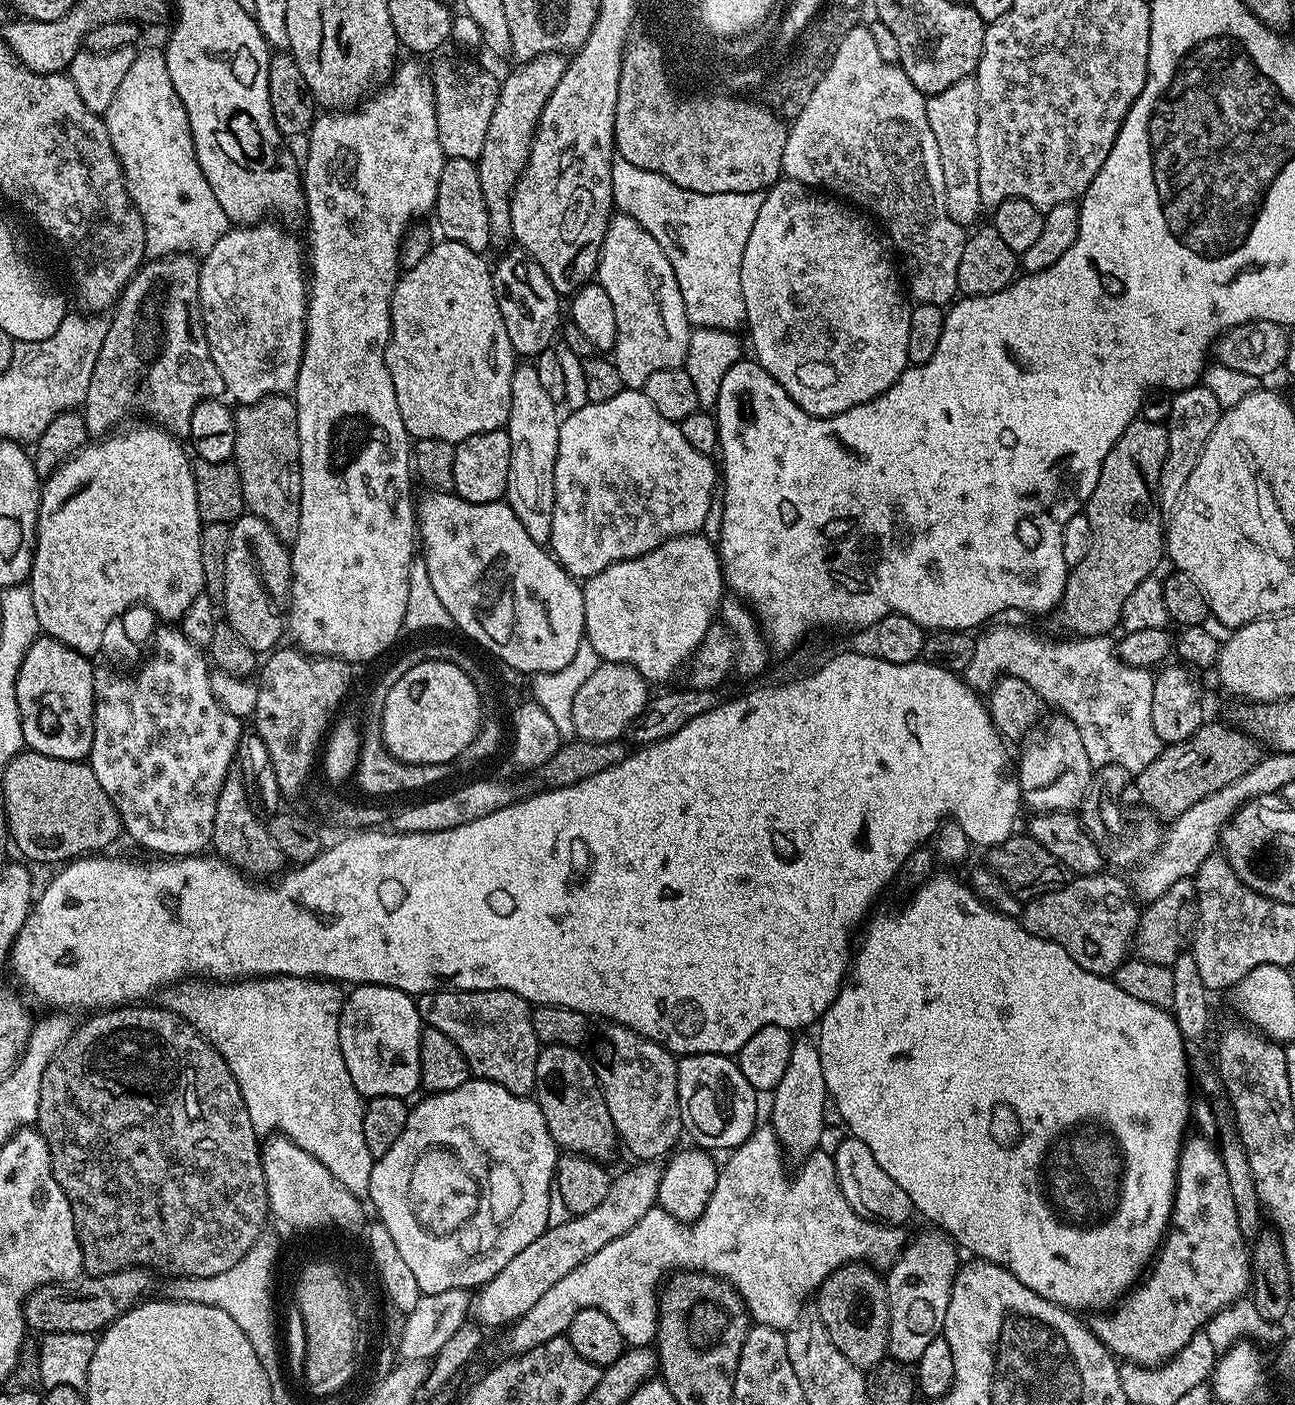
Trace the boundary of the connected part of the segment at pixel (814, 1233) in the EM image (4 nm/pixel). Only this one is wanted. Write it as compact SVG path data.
M758 1126L752 1132L751 1138L746 1143L740 1145L731 1153L732 1156L719 1169L716 1177L716 1185L714 1186L714 1194L710 1198L710 1202L706 1206L706 1210L700 1215L697 1220L691 1223L674 1218L670 1214L666 1214L666 1210L662 1207L651 1208L646 1210L646 1214L642 1214L642 1218L638 1218L638 1222L634 1226L630 1226L630 1230L626 1230L626 1234L622 1234L618 1238L614 1238L614 1242L606 1242L606 1246L602 1246L602 1250L598 1250L598 1254L590 1254L590 1258L586 1258L586 1262L582 1262L582 1266L574 1266L574 1270L570 1270L570 1274L566 1274L566 1278L562 1278L558 1282L554 1282L554 1286L550 1286L550 1290L546 1290L546 1294L542 1294L542 1298L538 1298L538 1302L534 1302L534 1306L530 1306L530 1310L526 1310L526 1314L520 1317L507 1329L508 1344L513 1349L513 1353L519 1354L526 1352L528 1349L538 1346L542 1342L550 1342L550 1338L558 1338L565 1335L570 1326L570 1322L574 1322L574 1314L578 1314L582 1310L602 1310L602 1314L606 1314L606 1318L611 1318L614 1326L618 1326L618 1330L622 1330L622 1338L625 1345L633 1348L642 1348L651 1345L656 1338L656 1327L660 1321L660 1301L658 1293L662 1288L662 1281L669 1274L677 1272L706 1272L710 1276L716 1276L720 1280L725 1280L728 1284L733 1284L736 1287L736 1293L744 1299L744 1304L748 1307L748 1315L755 1323L765 1324L771 1328L787 1330L793 1328L798 1322L800 1313L803 1312L806 1301L819 1289L820 1283L824 1281L830 1273L838 1270L847 1264L866 1263L873 1266L890 1266L900 1253L904 1251L906 1243L905 1229L900 1226L891 1224L881 1224L875 1220L868 1220L864 1216L858 1215L850 1206L850 1202L846 1202L846 1198L842 1194L842 1190L838 1186L838 1174L836 1173L836 1162L831 1151L817 1150L807 1157L799 1165L800 1168L793 1176L788 1176L788 1172L784 1169L784 1160L786 1161L786 1152L782 1147L780 1139L776 1137L776 1131L771 1126Z

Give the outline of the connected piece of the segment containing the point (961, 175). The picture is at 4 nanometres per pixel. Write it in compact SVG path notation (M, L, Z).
M975 75L954 82L954 86L946 86L946 90L931 93L926 99L926 118L930 122L930 130L934 130L934 138L938 138L946 178L946 210L950 210L950 218L954 218L961 228L971 229L977 223L975 220L980 212L985 211L982 189L978 186L978 82Z

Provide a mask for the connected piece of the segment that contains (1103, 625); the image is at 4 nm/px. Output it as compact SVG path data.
M1137 418L1122 430L1118 442L1106 454L1102 462L1102 470L1098 474L1098 486L1094 486L1094 494L1090 494L1086 505L1086 515L1090 522L1090 530L1094 530L1094 546L1090 546L1090 554L1082 558L1082 562L1071 565L1064 593L1054 617L1073 637L1107 636L1117 631L1122 618L1122 606L1126 606L1126 598L1138 590L1143 580L1149 579L1152 572L1166 556L1166 524L1160 515L1162 509L1158 499L1158 482L1160 467L1166 462L1168 449L1168 429L1163 423L1148 422Z

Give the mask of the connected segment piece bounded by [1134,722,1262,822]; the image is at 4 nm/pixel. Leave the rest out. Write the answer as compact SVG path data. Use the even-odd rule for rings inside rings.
M1201 724L1190 738L1164 746L1154 762L1134 776L1141 802L1154 815L1161 816L1164 822L1186 814L1194 802L1202 802L1202 798L1220 792L1222 786L1230 786L1230 782L1242 778L1242 774L1262 759L1260 741L1235 726L1225 724Z

